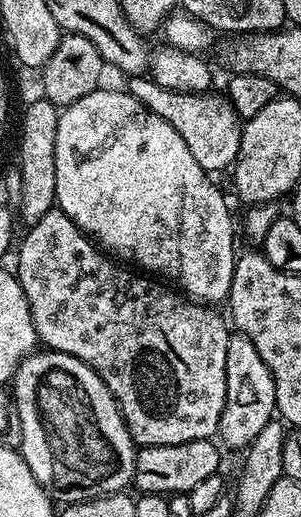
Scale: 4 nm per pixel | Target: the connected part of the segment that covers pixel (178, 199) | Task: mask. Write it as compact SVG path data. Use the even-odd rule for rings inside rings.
M100 86L95 91L85 94L85 98L77 98L77 102L73 102L69 107L60 111L57 122L55 161L57 162L55 203L58 211L64 212L82 232L87 233L96 245L102 246L108 253L118 257L120 261L126 262L144 273L154 274L172 285L180 284L180 286L175 286L182 289L190 299L196 302L202 302L208 306L219 306L226 301L233 282L233 270L237 259L237 247L235 248L237 224L236 221L235 224L231 221L231 212L227 209L227 200L219 193L218 186L211 181L214 179L205 169L197 166L192 152L189 151L189 146L185 146L185 138L181 138L181 134L177 134L177 130L173 130L173 126L169 126L169 122L165 122L165 118L161 118L157 114L153 114L153 110L141 106L141 102L137 102L137 98L133 98L125 90L119 89L118 92L115 88Z

